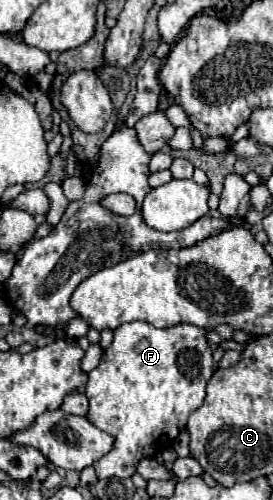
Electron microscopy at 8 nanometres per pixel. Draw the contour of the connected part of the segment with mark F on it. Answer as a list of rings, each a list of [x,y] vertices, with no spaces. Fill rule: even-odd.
[[[126,322],[114,330],[114,342],[104,350],[100,364],[88,374],[86,396],[90,400],[88,420],[104,432],[116,438],[112,452],[108,452],[94,468],[98,478],[130,478],[136,472],[136,464],[144,456],[152,456],[160,450],[160,434],[170,434],[170,444],[174,432],[180,430],[176,424],[184,424],[196,408],[202,406],[206,396],[206,384],[214,372],[212,350],[206,338],[208,330],[192,324],[176,324],[168,328],[156,328],[148,322]]]

